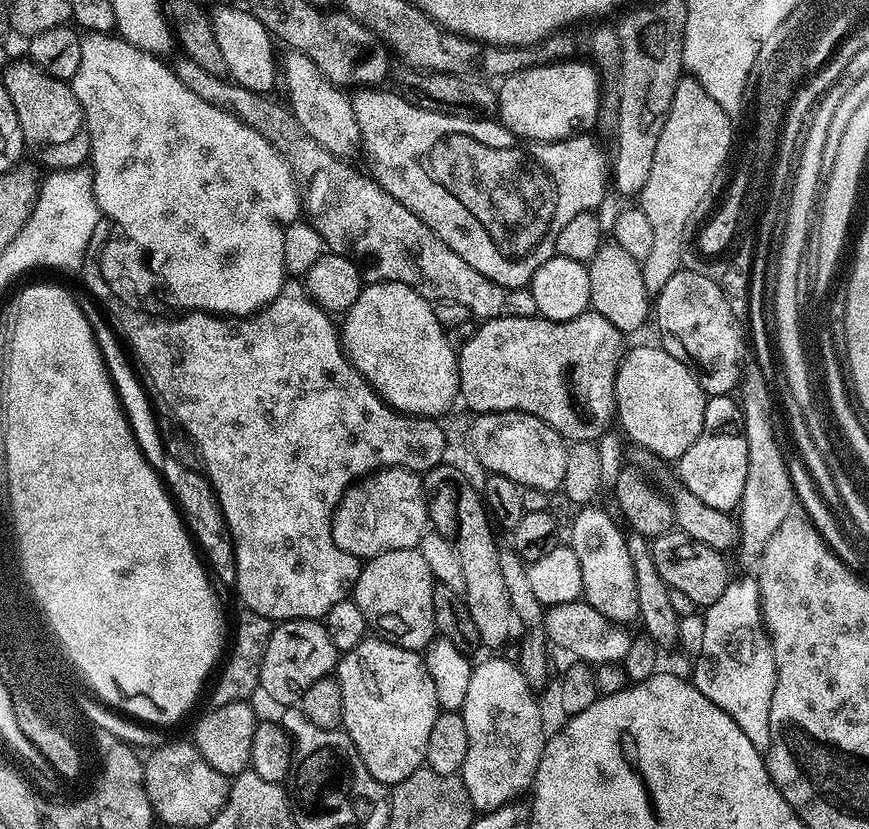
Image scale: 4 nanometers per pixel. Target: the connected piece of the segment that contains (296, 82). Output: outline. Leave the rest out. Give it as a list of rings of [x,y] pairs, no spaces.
[[[291,50],[285,53],[282,56],[282,84],[288,87],[286,103],[294,118],[298,118],[302,130],[306,130],[306,134],[314,138],[318,146],[330,150],[330,154],[335,156],[352,158],[356,151],[361,151],[362,145],[349,93],[331,84],[322,70],[318,70],[318,66],[314,66],[314,62],[306,58],[306,54]]]

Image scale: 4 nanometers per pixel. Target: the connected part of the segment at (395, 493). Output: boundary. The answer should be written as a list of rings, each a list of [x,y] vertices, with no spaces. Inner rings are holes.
[[[378,468],[360,477],[344,492],[344,497],[332,513],[332,537],[338,550],[361,558],[371,558],[390,550],[416,548],[424,533],[429,531],[428,502],[424,494],[423,479],[409,468]]]

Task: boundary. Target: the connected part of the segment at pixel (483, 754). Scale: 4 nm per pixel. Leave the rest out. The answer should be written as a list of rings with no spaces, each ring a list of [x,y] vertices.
[[[490,658],[473,667],[461,712],[468,745],[466,762],[458,775],[470,794],[473,809],[492,812],[519,797],[523,788],[531,789],[536,778],[536,767],[546,743],[537,697],[517,663]]]

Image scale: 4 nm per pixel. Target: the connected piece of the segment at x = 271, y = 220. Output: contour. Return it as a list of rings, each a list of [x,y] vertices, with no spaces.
[[[90,32],[82,39],[82,62],[78,66],[78,74],[74,74],[70,83],[84,111],[85,129],[90,134],[90,171],[96,205],[117,229],[128,228],[128,232],[132,232],[140,244],[148,244],[148,248],[156,252],[156,260],[160,260],[160,268],[164,268],[164,280],[172,284],[172,292],[176,292],[184,304],[200,304],[200,308],[224,308],[224,312],[248,312],[248,308],[264,304],[268,296],[277,296],[282,290],[286,279],[286,230],[302,216],[300,189],[296,186],[286,158],[269,140],[262,138],[258,130],[246,126],[246,122],[242,122],[233,112],[198,98],[194,90],[178,82],[167,63],[163,64],[152,55],[156,54],[136,48],[129,40],[116,34]]]

